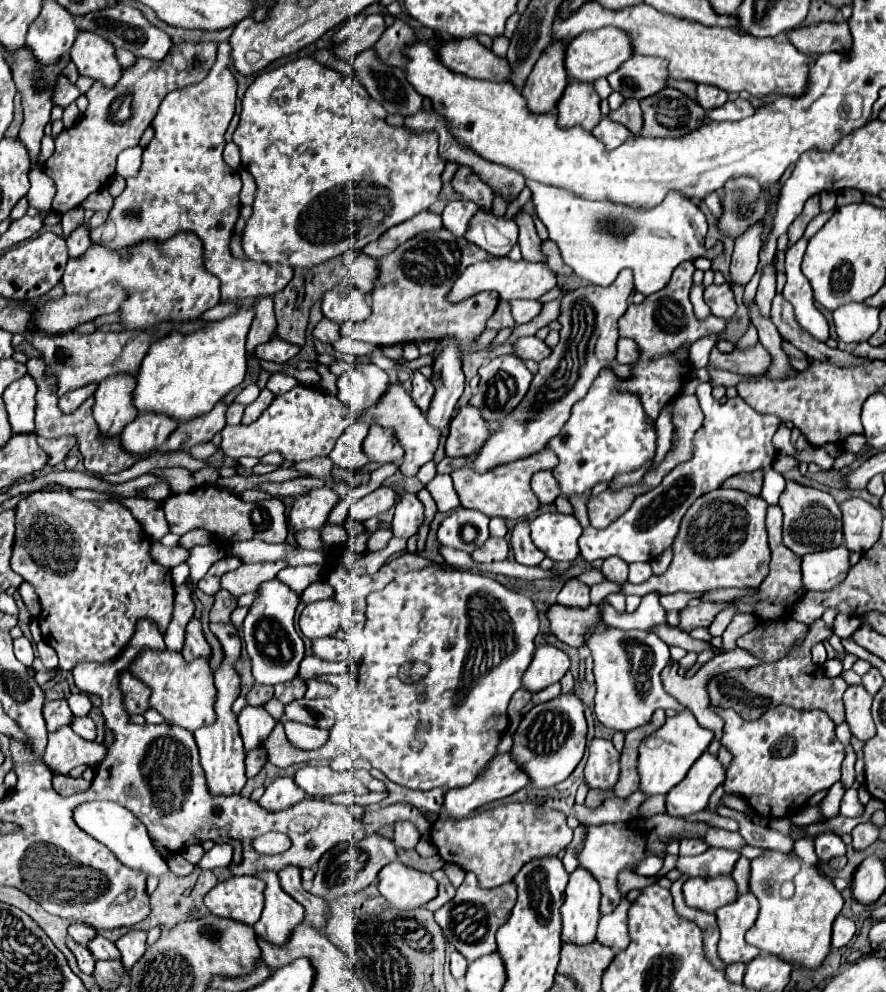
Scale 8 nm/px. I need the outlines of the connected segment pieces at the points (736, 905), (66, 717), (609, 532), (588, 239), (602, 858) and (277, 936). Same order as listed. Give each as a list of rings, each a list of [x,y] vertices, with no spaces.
[[[745,893],[737,897],[737,901],[733,901],[731,905],[725,905],[715,911],[721,929],[719,957],[727,965],[749,963],[761,953],[757,951],[757,947],[745,941],[745,933],[757,921],[757,913],[759,913],[759,901],[753,893]]]
[[[53,699],[53,701],[47,701],[45,707],[43,707],[43,717],[47,721],[47,729],[49,731],[55,731],[57,727],[63,727],[63,725],[69,725],[71,719],[73,719],[73,713],[69,709],[69,703],[67,699]]]
[[[701,385],[697,389],[697,397],[705,413],[705,421],[703,427],[699,427],[693,437],[693,457],[685,463],[679,463],[673,471],[669,471],[655,489],[635,497],[631,507],[609,527],[583,529],[583,535],[579,539],[579,549],[585,561],[607,559],[611,555],[617,555],[627,563],[653,561],[667,547],[671,547],[681,517],[691,507],[691,503],[703,493],[721,487],[725,479],[741,471],[763,471],[761,497],[769,505],[777,503],[781,491],[785,489],[785,477],[773,469],[777,451],[771,439],[779,427],[779,419],[757,413],[741,397],[733,397],[723,403],[713,399],[709,391],[711,387],[707,385]]]
[[[527,181],[527,187],[533,191],[535,215],[545,223],[549,231],[549,239],[553,239],[561,251],[563,261],[579,275],[581,279],[595,285],[609,285],[615,281],[621,269],[629,267],[635,277],[635,291],[643,295],[651,295],[667,285],[673,269],[683,261],[693,261],[697,257],[705,257],[705,235],[707,235],[707,219],[703,211],[693,205],[683,195],[667,195],[663,203],[649,211],[629,211],[629,207],[621,207],[609,201],[587,201],[571,191],[561,191],[557,187],[545,187],[541,183]]]
[[[667,813],[653,815],[649,819],[633,819],[623,823],[605,823],[605,825],[589,825],[587,839],[583,845],[583,851],[579,855],[579,865],[585,865],[585,869],[593,871],[601,885],[601,915],[607,915],[617,907],[625,895],[619,891],[617,875],[623,869],[635,871],[637,865],[651,857],[651,855],[667,855],[667,845],[671,841],[677,841],[681,833],[697,833],[705,835],[711,829],[705,821],[687,821],[687,819],[673,819]]]
[[[263,869],[257,871],[255,877],[265,881],[265,907],[261,919],[255,923],[255,933],[271,943],[285,943],[289,931],[297,927],[297,923],[305,917],[305,907],[297,903],[289,893],[281,889],[279,875],[275,871]]]

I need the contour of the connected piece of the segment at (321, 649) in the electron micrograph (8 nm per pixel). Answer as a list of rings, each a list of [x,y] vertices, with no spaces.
[[[325,637],[325,639],[315,639],[311,649],[313,655],[325,661],[339,661],[339,651],[337,651],[337,641],[335,637]]]

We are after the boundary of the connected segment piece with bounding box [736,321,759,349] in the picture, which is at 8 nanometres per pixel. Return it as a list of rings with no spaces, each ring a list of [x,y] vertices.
[[[750,321],[750,326],[747,332],[740,338],[736,347],[739,349],[745,349],[750,346],[754,346],[759,343],[758,332],[755,326]]]

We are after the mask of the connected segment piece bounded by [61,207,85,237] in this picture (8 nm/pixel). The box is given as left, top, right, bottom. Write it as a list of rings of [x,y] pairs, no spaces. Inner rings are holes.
[[[77,207],[75,211],[67,211],[63,217],[61,217],[61,225],[63,225],[63,237],[67,237],[71,231],[73,231],[73,227],[79,227],[81,223],[85,223],[85,219],[83,219],[83,207]]]

